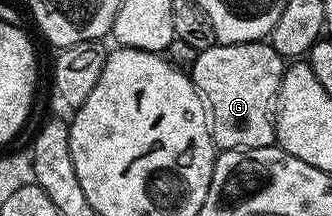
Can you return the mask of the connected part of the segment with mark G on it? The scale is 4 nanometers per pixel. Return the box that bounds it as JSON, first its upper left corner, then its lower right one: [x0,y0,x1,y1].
[192,41,284,151]

